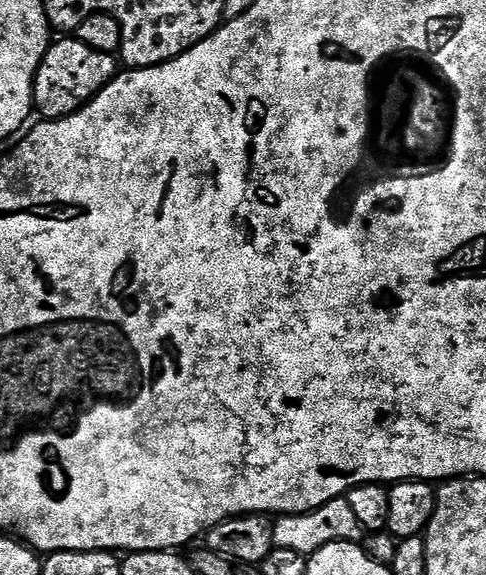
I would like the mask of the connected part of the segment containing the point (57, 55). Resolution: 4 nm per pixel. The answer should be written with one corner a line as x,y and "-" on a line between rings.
60,36
49,46
32,83
34,110
41,119
55,120
76,114
118,73
116,54
98,52
75,36

